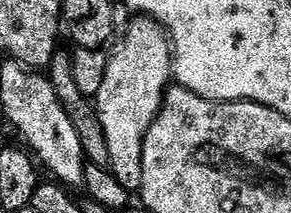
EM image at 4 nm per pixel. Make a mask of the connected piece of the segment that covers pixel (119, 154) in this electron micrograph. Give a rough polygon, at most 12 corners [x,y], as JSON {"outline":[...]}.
{"outline":[[130,19],[95,107],[107,167],[133,194],[173,80],[168,32]]}

